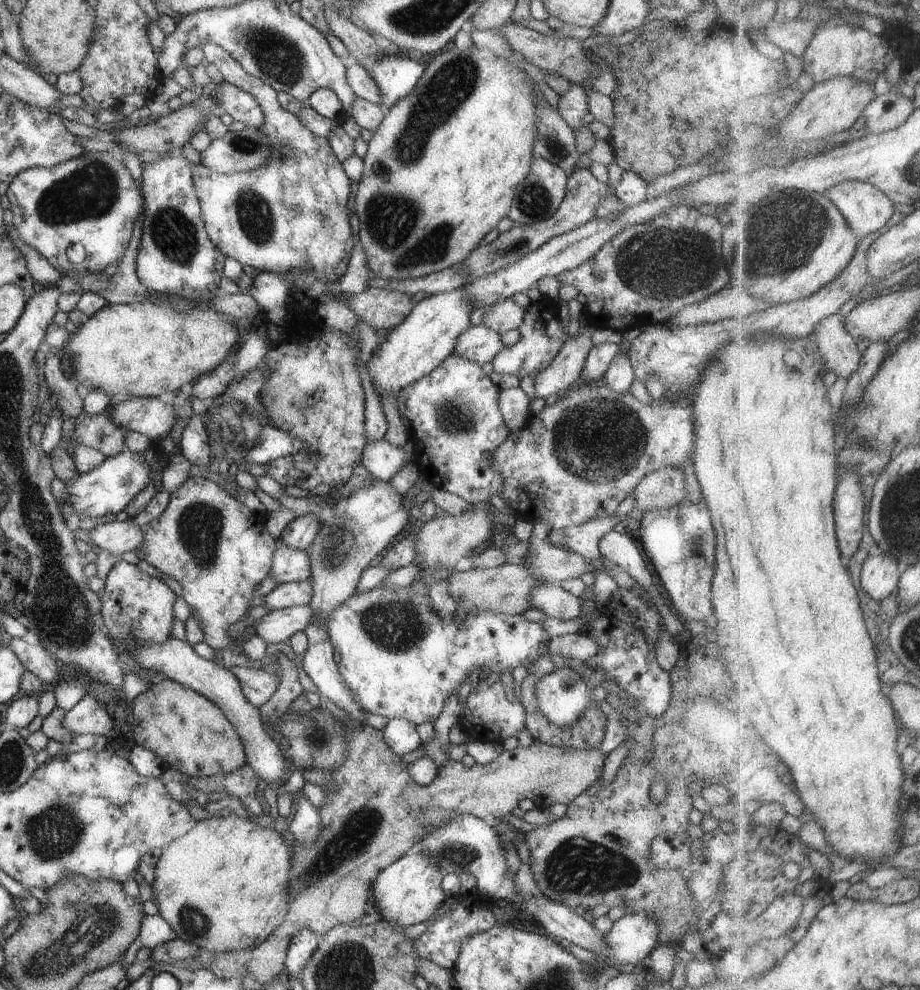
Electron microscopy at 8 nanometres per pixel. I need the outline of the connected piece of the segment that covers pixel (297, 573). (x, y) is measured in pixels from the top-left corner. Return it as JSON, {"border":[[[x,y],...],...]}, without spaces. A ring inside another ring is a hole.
{"border":[[[276,540],[268,576],[272,577],[278,585],[305,581],[309,578],[310,567],[307,550],[291,549],[282,541]]]}

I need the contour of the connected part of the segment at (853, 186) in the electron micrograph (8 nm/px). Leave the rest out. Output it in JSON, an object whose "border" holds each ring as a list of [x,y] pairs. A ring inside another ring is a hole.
{"border":[[[846,181],[830,189],[826,195],[844,211],[857,230],[860,242],[868,234],[894,223],[897,203],[875,184]]]}

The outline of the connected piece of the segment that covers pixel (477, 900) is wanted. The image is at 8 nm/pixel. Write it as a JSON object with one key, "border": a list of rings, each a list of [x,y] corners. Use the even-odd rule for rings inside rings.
{"border":[[[476,889],[474,893],[459,894],[457,897],[448,898],[446,904],[452,902],[452,900],[457,901],[453,909],[451,911],[440,911],[433,918],[432,924],[427,926],[426,931],[413,942],[414,950],[420,957],[431,960],[434,964],[438,964],[446,970],[451,970],[456,964],[461,942],[464,942],[465,938],[476,934],[478,931],[488,930],[497,924],[492,913],[492,908],[496,905],[496,902],[477,894]]]}

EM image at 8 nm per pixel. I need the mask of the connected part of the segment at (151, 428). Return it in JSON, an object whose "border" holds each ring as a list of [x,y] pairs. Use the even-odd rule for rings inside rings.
{"border":[[[134,397],[106,408],[111,421],[126,430],[144,434],[151,440],[170,434],[176,422],[173,406],[157,397]]]}

